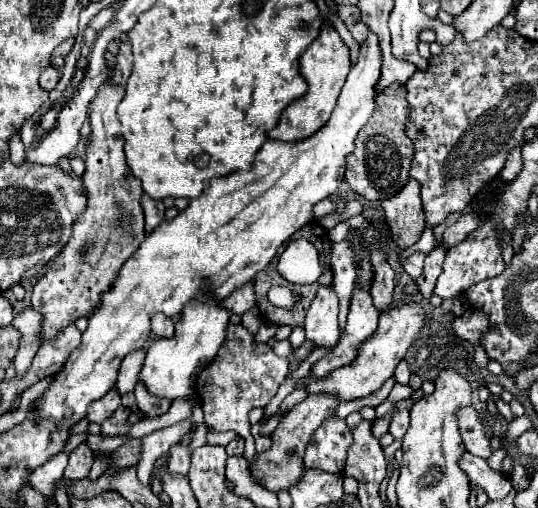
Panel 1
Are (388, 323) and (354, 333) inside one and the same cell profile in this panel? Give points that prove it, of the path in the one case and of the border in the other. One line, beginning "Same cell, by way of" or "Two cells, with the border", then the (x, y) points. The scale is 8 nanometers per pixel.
Two cells, with the border (319, 378), (326, 376), (335, 368), (350, 364), (355, 359), (359, 346), (369, 336), (372, 336), (372, 333), (378, 328), (378, 321), (382, 311)

